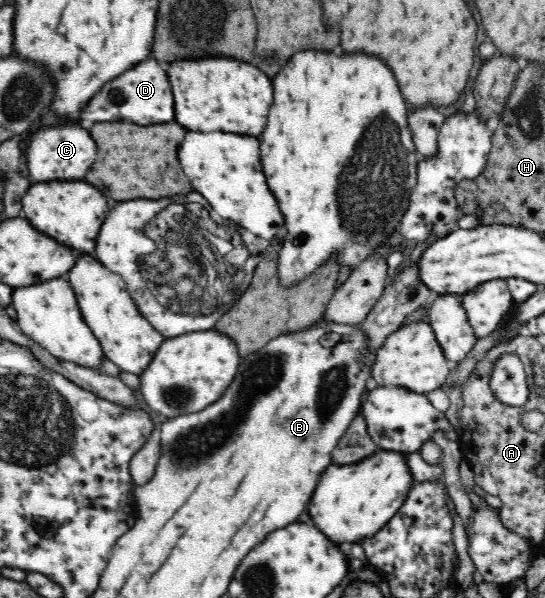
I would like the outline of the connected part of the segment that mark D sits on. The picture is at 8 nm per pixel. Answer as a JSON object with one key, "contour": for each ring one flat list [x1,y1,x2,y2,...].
{"contour":[[145,60,133,66,133,70,127,70,125,74,121,74,121,78,115,78,107,86,103,86,95,94,93,102,89,102,89,106,81,112,81,118,91,122,123,120,123,122,133,122,141,126,171,122,175,118,175,110,173,110,173,92,171,92,167,72,161,68,161,64,157,64,157,60]]}

